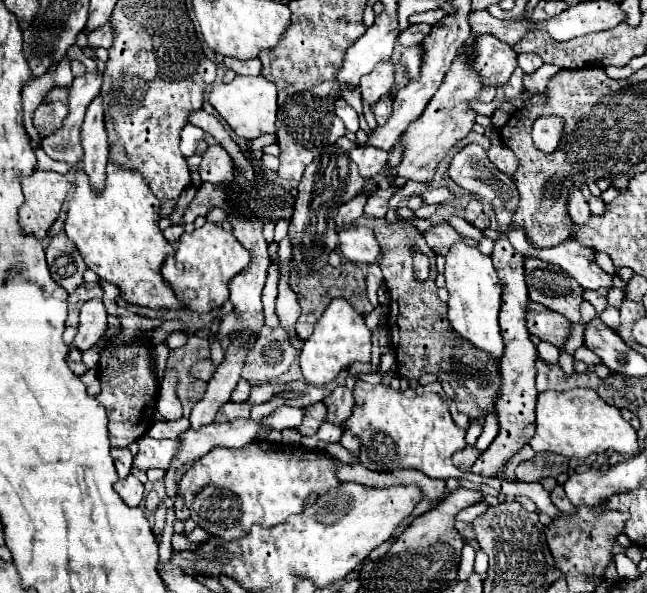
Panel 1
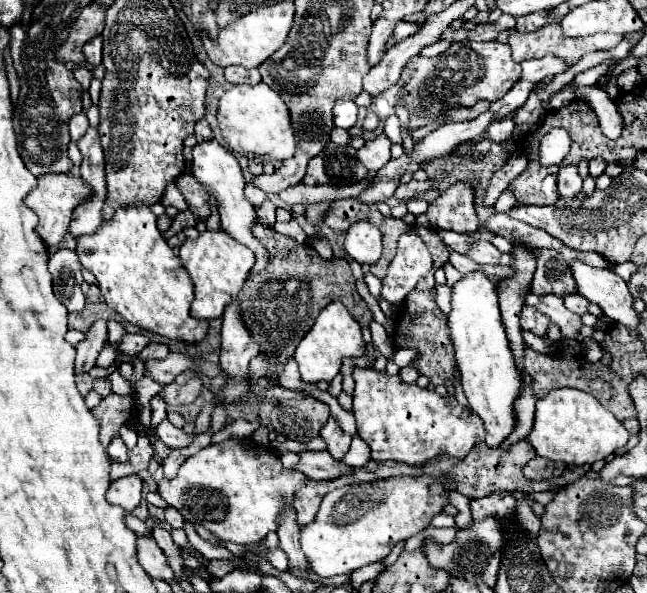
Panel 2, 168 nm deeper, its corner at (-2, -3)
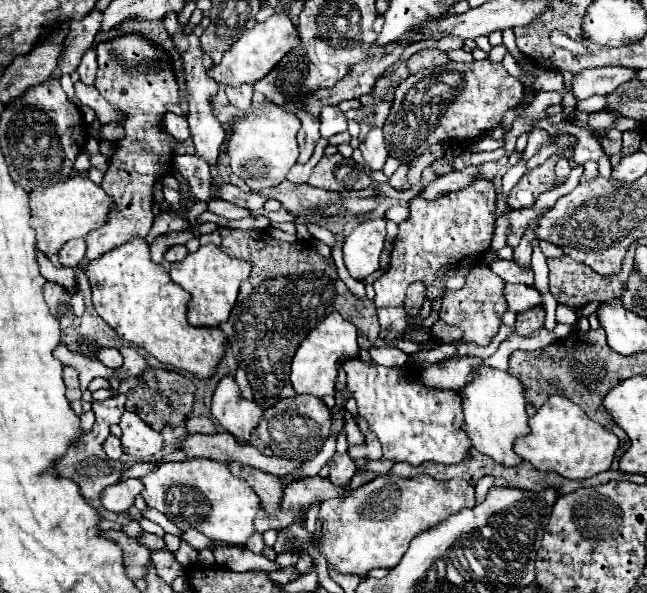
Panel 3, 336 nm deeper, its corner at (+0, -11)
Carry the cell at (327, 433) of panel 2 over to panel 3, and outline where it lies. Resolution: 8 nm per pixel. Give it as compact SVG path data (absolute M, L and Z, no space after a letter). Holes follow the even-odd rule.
M334 453L334 457L328 461L330 467L330 481L336 485L346 485L348 479L352 479L352 475L356 473L356 465L348 455L340 455Z

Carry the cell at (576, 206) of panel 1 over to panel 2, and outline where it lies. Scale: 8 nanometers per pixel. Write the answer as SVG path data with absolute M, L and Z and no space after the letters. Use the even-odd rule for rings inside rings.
M560 165L558 171L558 191L562 197L574 197L582 189L582 177L574 165Z

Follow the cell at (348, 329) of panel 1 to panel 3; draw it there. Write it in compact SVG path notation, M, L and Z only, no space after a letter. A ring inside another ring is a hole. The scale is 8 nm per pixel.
M332 311L332 315L326 315L312 331L310 335L302 341L298 347L294 359L292 359L292 371L290 371L290 381L296 393L310 393L314 397L324 397L324 395L334 395L336 387L336 375L338 367L344 359L354 359L360 355L360 347L356 343L356 327L344 319L340 313Z

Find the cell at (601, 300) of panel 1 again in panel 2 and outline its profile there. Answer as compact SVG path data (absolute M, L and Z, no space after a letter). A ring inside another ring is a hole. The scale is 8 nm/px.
M566 295L564 301L566 301L566 309L570 309L572 313L578 313L578 315L586 313L586 307L588 307L586 297L582 297L582 295Z

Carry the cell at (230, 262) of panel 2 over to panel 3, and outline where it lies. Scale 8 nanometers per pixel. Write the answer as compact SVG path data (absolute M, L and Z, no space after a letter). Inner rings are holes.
M214 243L202 245L196 253L188 253L184 261L172 263L170 277L174 283L190 291L192 299L188 303L188 323L194 327L218 327L224 323L236 303L240 283L250 277L252 265L244 259L226 255Z

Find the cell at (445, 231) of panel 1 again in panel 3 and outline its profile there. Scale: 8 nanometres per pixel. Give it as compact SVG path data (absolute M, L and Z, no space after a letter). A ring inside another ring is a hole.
M496 259L488 265L496 275L500 275L506 283L524 283L524 285L532 285L534 283L534 273L532 271L524 271L522 267L518 267L514 261L502 261Z

